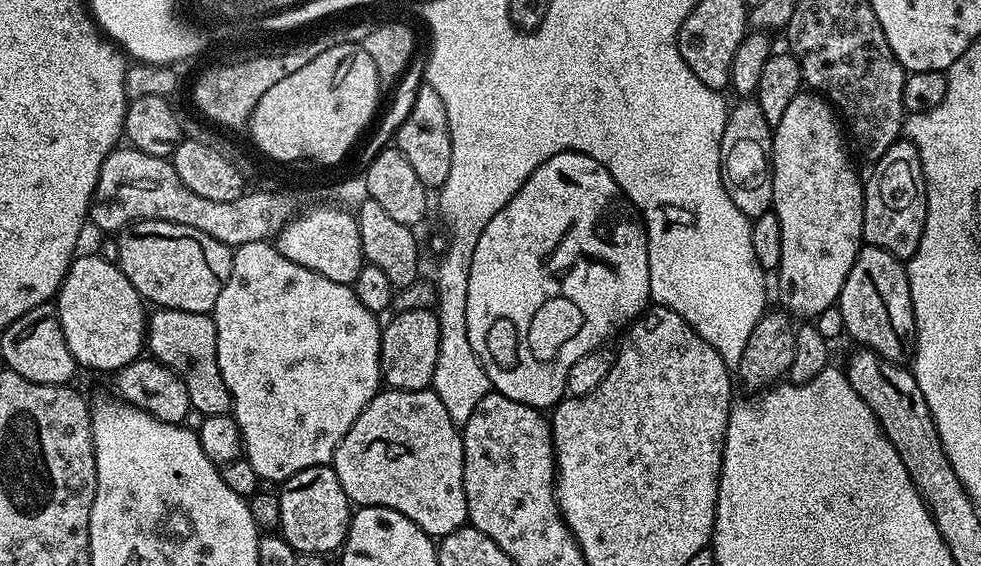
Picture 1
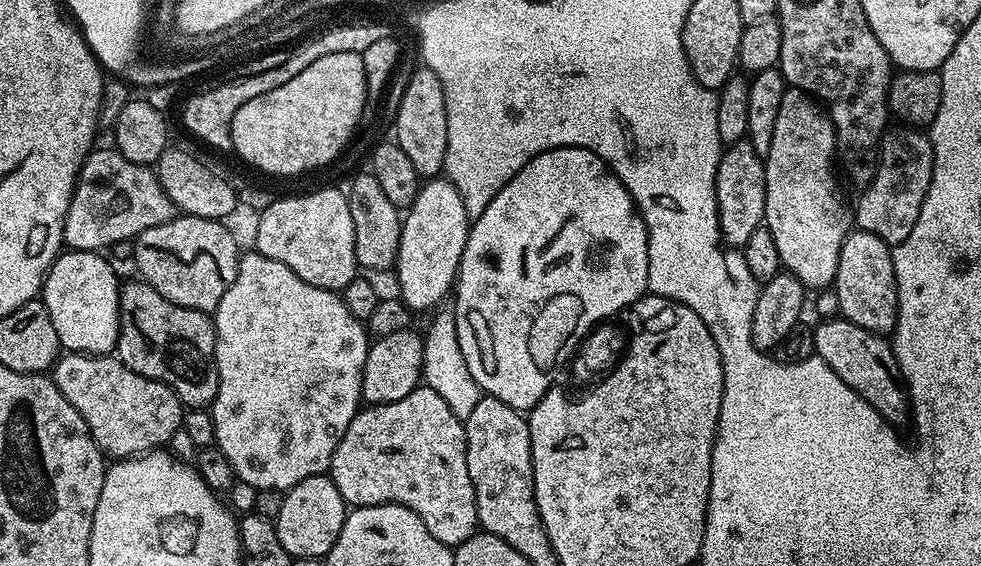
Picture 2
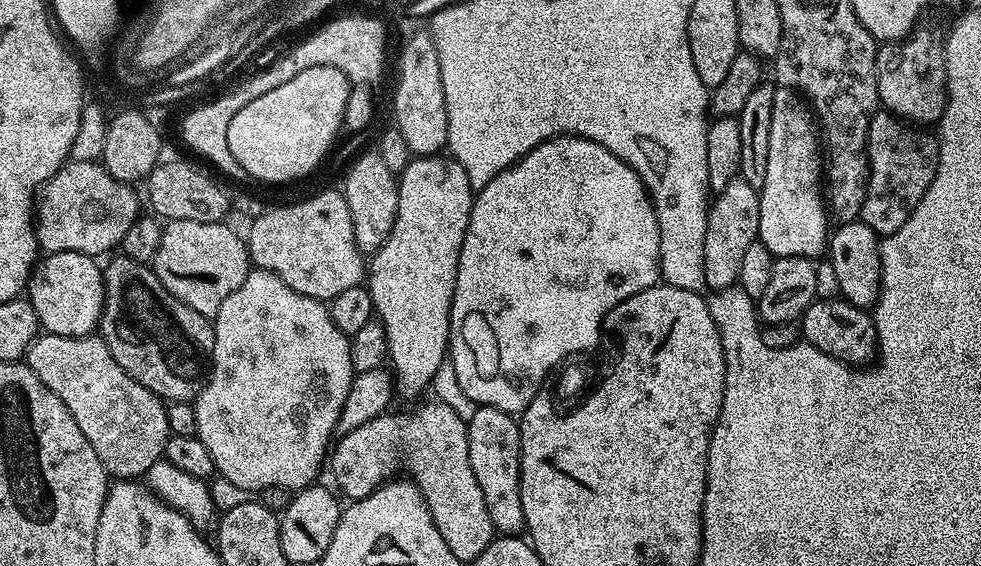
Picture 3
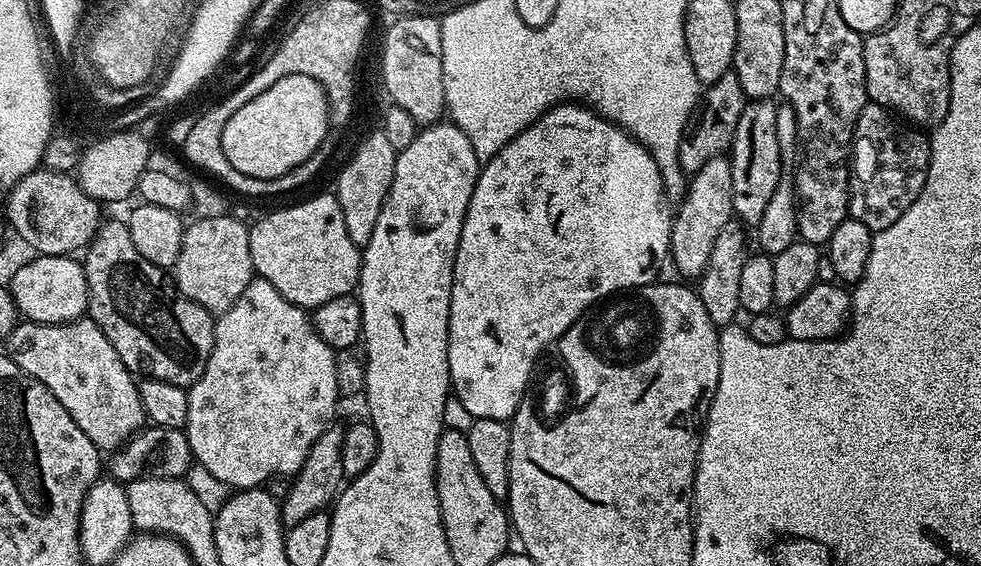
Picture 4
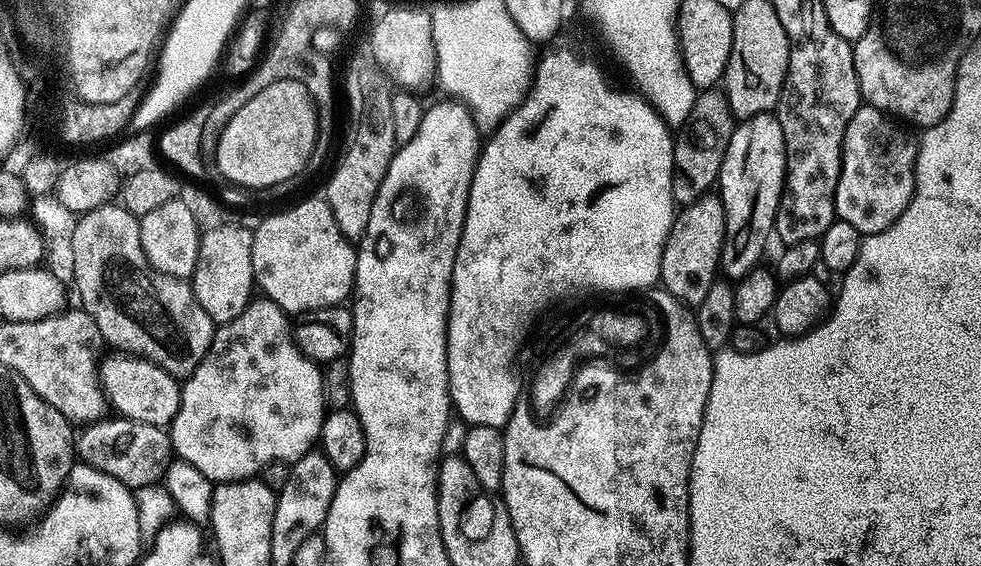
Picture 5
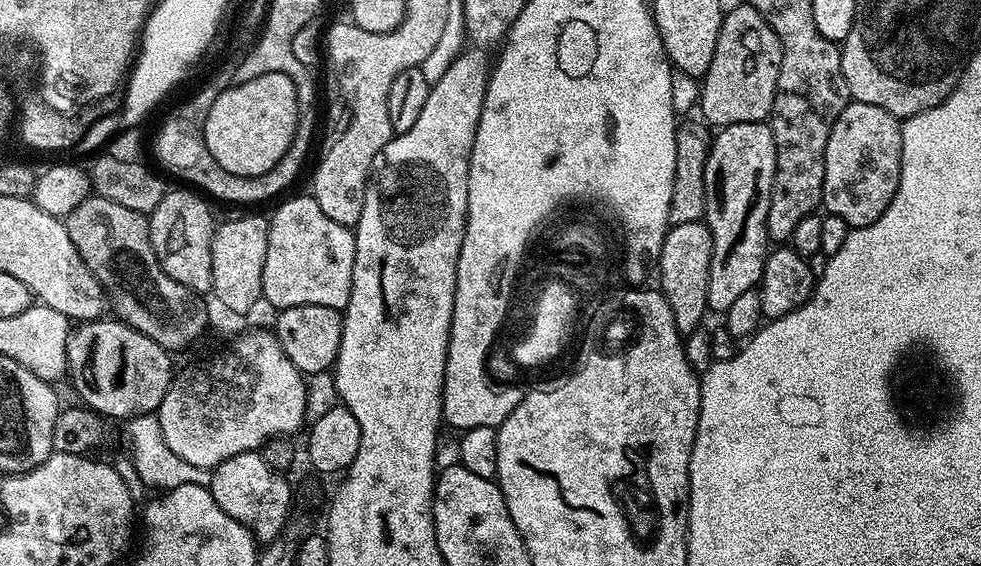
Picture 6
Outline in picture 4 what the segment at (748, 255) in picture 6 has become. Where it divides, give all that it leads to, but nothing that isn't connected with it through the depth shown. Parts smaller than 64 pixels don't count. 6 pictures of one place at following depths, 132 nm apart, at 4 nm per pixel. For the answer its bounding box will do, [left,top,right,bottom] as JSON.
[730,98,782,226]

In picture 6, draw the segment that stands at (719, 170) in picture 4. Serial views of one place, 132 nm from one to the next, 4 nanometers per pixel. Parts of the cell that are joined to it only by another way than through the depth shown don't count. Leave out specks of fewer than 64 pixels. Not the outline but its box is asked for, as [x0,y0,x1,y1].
[658,220,712,334]

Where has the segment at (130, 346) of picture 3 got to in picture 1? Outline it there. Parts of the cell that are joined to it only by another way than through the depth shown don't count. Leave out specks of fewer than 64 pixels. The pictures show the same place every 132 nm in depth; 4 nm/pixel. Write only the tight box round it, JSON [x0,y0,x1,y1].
[146,307,232,416]

